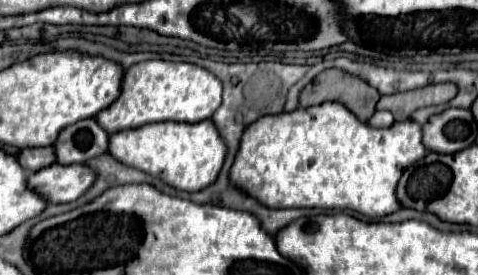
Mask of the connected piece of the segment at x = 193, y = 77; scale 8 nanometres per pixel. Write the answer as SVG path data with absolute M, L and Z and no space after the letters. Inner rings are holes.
M142 61L126 69L117 100L94 119L106 133L118 133L156 121L198 123L210 119L210 113L214 113L220 103L222 83L210 71L187 62Z

